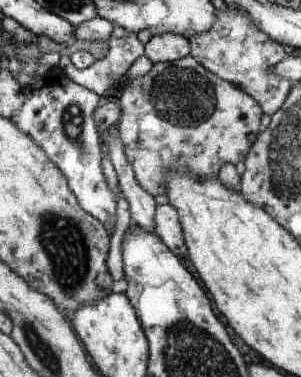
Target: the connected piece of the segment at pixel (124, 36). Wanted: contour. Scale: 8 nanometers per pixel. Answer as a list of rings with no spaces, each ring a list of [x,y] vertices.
[[[114,25],[109,38],[109,51],[103,59],[95,60],[91,67],[80,70],[74,66],[70,57],[61,56],[58,69],[75,83],[80,83],[96,94],[107,96],[114,89],[115,79],[124,81],[130,66],[144,54],[145,46],[138,39],[137,33]]]

